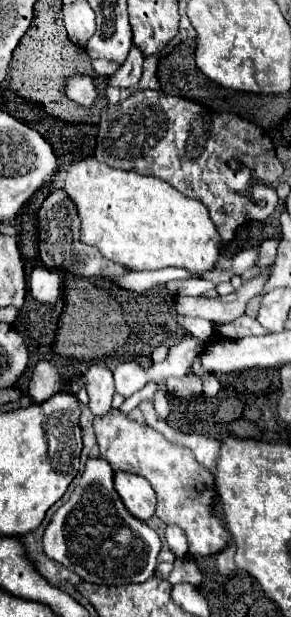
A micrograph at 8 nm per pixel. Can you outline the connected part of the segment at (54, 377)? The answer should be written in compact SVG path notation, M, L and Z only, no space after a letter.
M50 362L36 364L32 380L30 380L30 396L36 402L44 402L56 392L60 392L60 388L62 388L62 380L56 366Z

